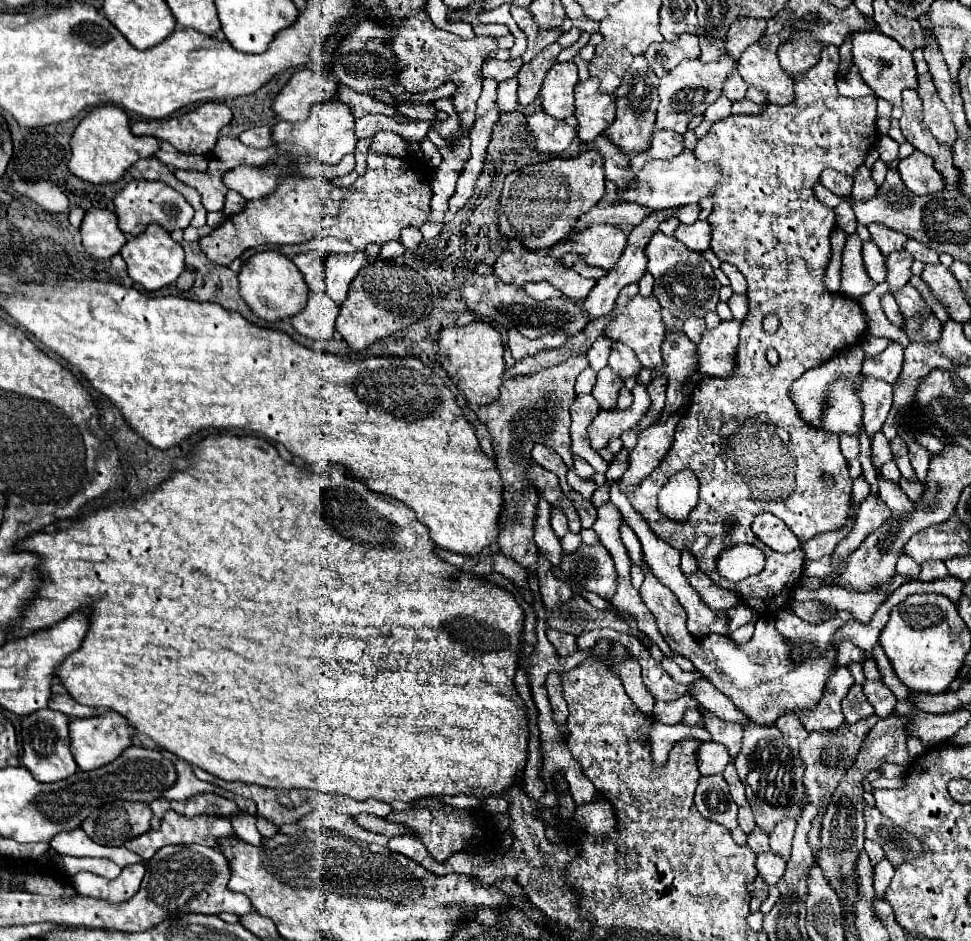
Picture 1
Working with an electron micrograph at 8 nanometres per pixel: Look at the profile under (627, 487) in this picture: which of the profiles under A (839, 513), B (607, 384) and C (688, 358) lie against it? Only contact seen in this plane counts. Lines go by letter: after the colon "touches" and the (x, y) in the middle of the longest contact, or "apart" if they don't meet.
A: touches (662, 457)
B: apart
C: touches (669, 415)

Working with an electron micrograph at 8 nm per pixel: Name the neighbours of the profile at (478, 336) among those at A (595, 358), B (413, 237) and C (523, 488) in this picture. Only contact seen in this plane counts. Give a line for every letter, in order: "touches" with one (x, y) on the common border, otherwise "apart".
A: apart
B: apart
C: touches (493, 400)

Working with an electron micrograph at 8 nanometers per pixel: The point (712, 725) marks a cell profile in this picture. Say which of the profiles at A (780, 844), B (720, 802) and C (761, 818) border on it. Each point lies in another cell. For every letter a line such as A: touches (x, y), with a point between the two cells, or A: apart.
A: apart
B: apart
C: touches (741, 742)

